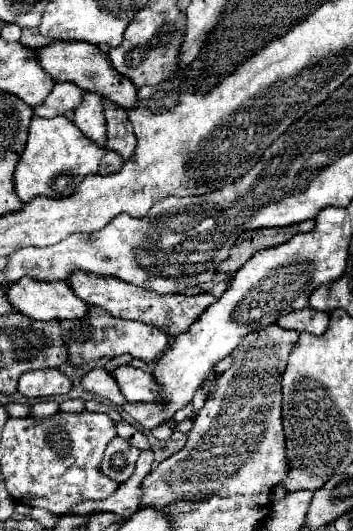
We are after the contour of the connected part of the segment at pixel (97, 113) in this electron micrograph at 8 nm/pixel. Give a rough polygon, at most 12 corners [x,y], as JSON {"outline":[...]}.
{"outline":[[84,93],[74,125],[96,145],[106,143],[102,97]]}

